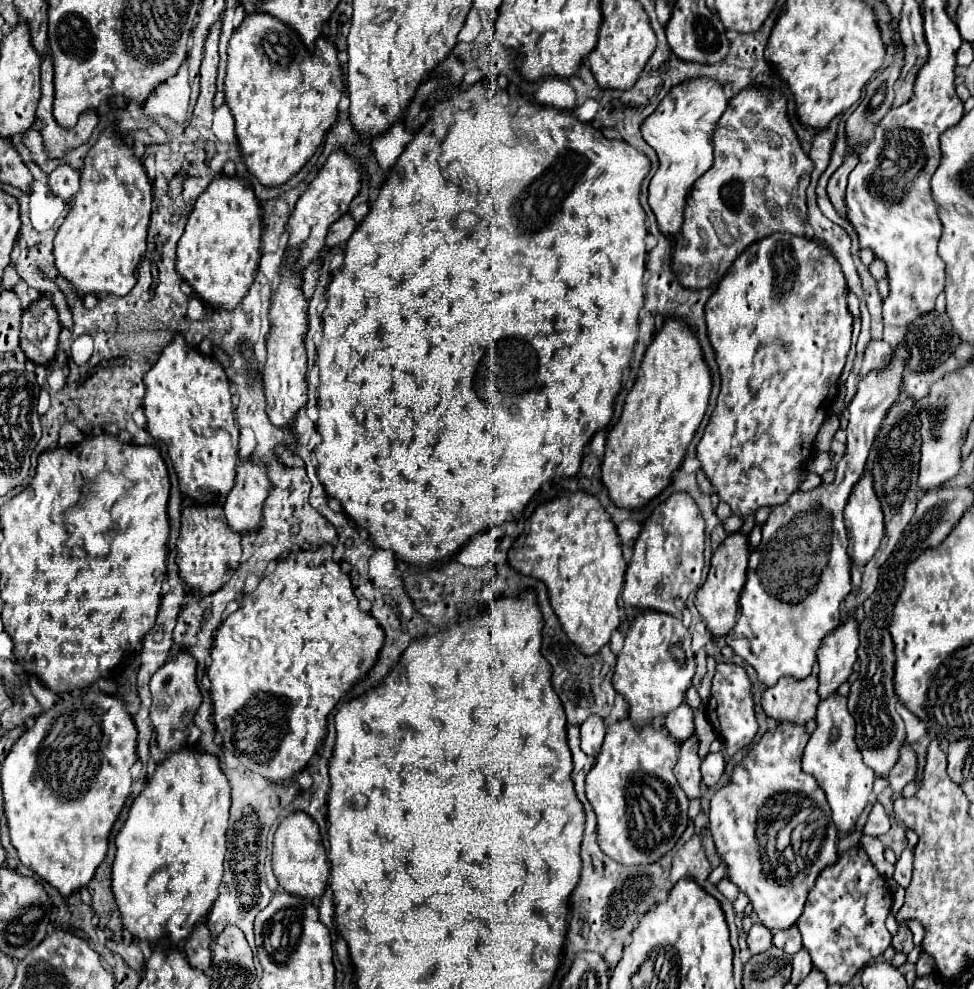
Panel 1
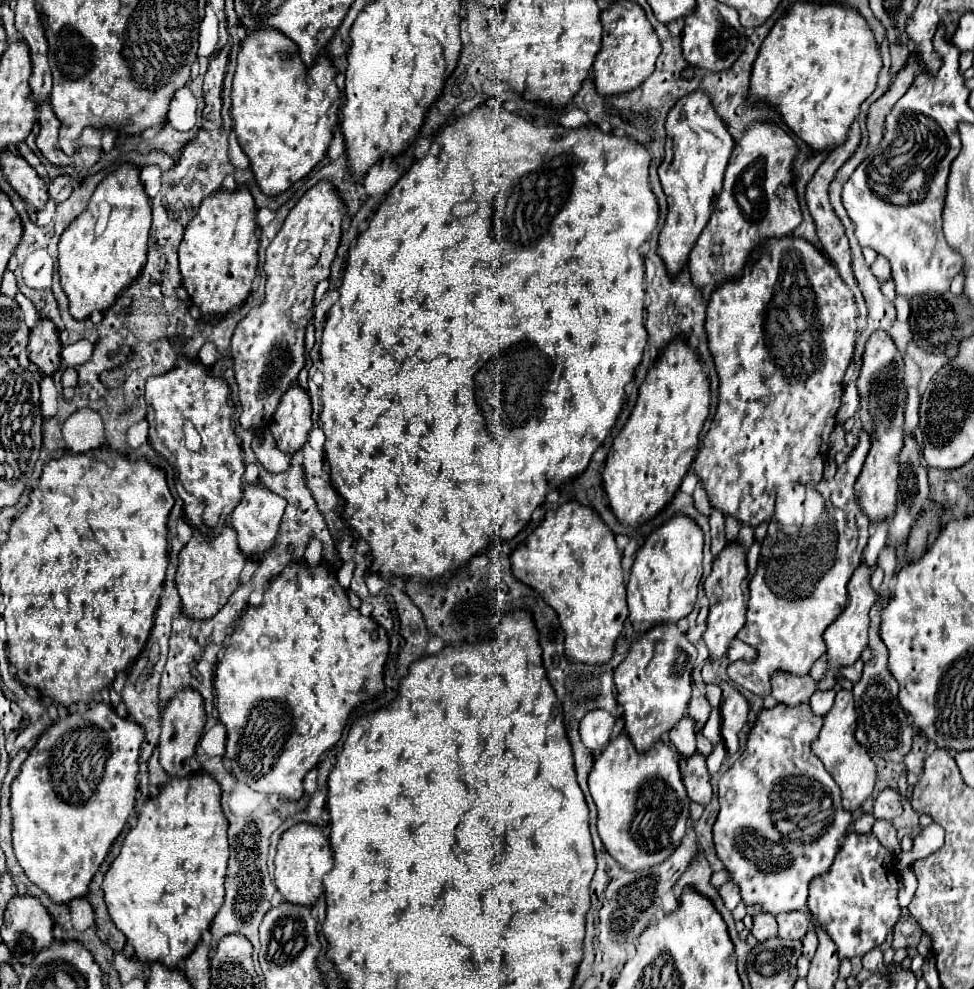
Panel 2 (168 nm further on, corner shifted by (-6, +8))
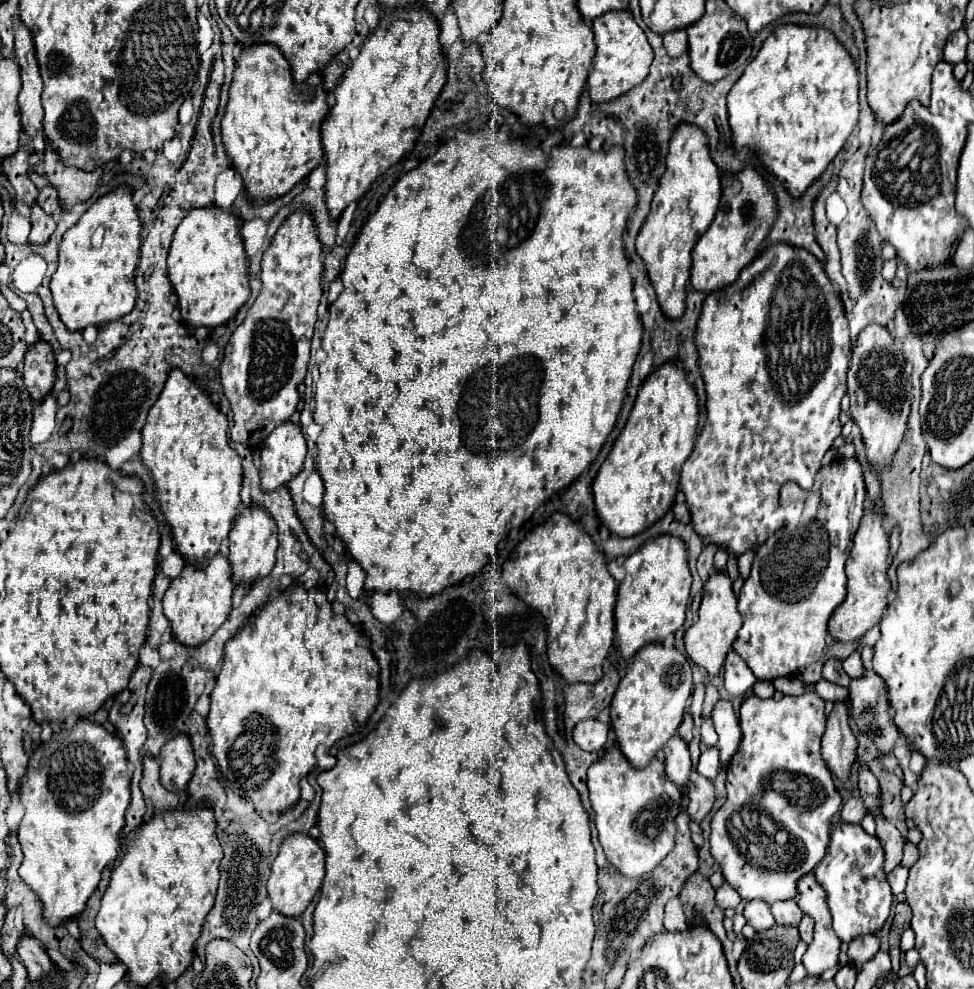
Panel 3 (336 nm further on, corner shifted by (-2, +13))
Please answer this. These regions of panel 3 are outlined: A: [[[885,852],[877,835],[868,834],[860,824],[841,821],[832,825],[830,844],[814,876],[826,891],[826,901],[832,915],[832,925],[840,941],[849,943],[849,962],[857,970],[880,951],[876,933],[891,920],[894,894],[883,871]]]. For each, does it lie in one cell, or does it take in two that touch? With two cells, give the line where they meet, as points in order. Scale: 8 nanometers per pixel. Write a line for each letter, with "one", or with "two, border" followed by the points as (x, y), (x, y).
A: two, border (875, 934), (865, 933), (856, 936), (849, 943)

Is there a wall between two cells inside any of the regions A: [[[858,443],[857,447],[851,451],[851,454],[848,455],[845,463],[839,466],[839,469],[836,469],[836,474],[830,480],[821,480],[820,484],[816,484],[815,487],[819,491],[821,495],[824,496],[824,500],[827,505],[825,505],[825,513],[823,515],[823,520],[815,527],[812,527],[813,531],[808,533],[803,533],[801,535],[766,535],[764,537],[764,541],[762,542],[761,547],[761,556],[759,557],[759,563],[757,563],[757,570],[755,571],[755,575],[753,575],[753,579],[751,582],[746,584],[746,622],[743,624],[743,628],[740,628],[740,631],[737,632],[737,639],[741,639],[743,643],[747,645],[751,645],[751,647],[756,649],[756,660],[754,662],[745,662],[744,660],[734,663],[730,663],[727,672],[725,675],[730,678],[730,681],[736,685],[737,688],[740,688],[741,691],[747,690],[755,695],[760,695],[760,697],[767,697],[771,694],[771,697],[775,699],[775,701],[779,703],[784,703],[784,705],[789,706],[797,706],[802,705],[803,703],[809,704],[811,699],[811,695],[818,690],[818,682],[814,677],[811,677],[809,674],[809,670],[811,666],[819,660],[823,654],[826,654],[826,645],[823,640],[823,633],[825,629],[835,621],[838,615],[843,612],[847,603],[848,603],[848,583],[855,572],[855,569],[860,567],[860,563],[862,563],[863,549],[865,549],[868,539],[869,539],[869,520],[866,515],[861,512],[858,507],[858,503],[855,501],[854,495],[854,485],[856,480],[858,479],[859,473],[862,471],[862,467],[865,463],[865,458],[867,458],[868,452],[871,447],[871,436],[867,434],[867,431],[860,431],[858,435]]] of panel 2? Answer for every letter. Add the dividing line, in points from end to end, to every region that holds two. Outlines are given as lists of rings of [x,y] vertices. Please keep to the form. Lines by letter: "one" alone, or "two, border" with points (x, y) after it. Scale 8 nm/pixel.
A: two, border (807, 674), (798, 675), (777, 670), (769, 681), (771, 693)

